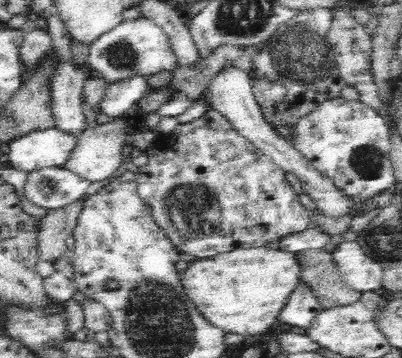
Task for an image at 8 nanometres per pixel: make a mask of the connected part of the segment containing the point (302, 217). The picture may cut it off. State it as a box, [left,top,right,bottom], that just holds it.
[137,110,312,259]

